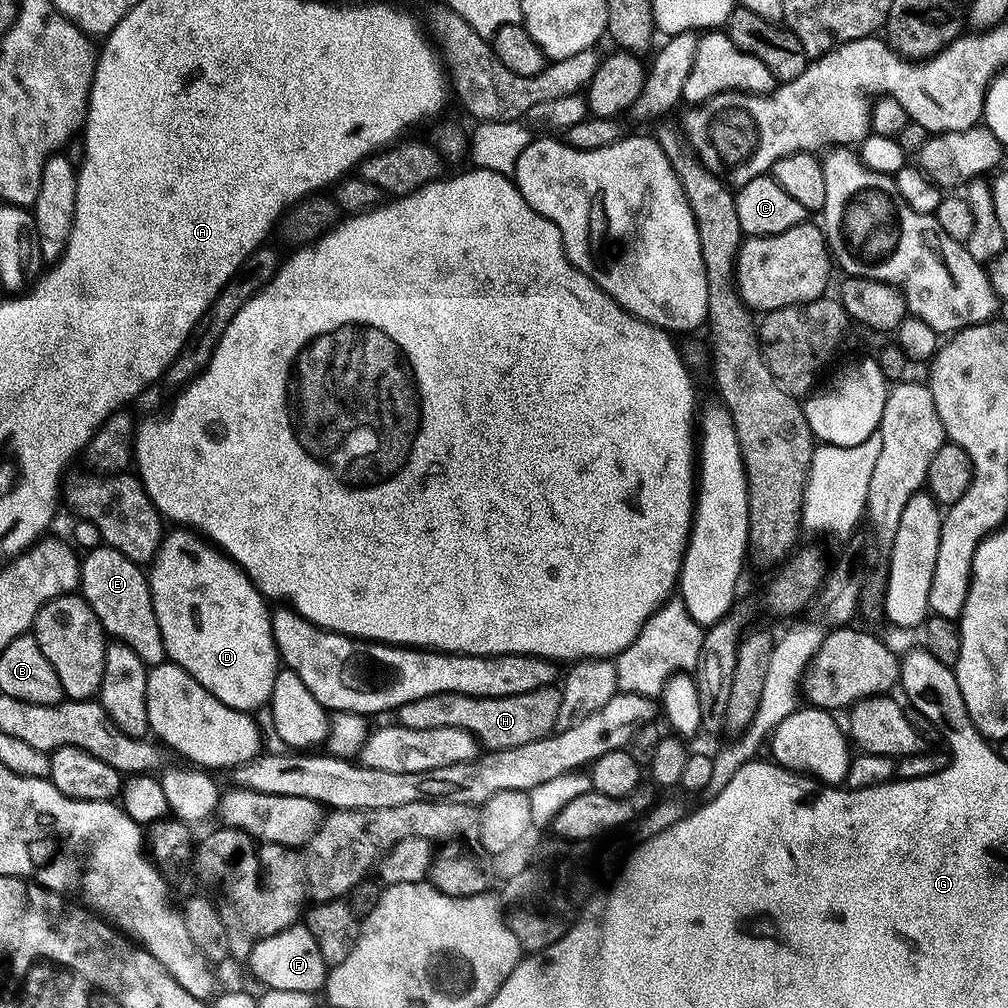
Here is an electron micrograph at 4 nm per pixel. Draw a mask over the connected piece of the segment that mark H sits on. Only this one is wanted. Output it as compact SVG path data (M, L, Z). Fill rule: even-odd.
M556 686L530 690L530 694L514 694L502 698L447 692L406 702L406 706L395 709L394 716L400 725L410 730L461 728L475 736L485 749L497 752L510 750L510 746L526 746L526 742L538 742L538 738L551 736L556 728L561 706L562 694Z

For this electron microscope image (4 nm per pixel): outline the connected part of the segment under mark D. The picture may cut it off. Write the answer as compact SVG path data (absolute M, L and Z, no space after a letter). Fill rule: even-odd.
M191 530L172 531L160 543L152 564L154 568L147 573L167 659L186 670L186 674L214 694L218 702L239 712L255 713L256 709L269 703L275 678L282 669L271 628L269 601L252 585L252 579L215 544Z

